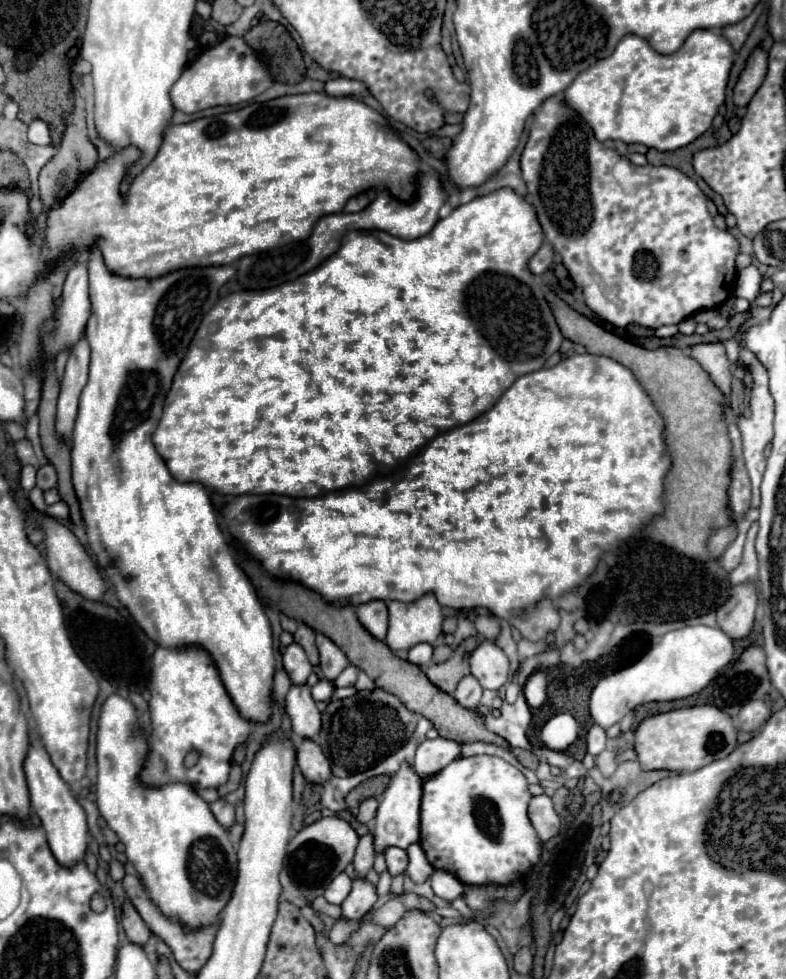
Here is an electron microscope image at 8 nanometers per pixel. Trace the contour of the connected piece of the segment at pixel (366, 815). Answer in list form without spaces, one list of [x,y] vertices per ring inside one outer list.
[[[369,798],[365,800],[361,806],[359,806],[359,814],[357,814],[357,820],[361,824],[369,824],[373,818],[375,818],[375,812],[377,812],[377,800],[375,798]]]

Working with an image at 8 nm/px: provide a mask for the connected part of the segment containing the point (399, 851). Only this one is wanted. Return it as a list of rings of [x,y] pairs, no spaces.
[[[387,848],[385,860],[387,860],[387,870],[391,876],[403,874],[407,868],[407,852],[403,848]]]

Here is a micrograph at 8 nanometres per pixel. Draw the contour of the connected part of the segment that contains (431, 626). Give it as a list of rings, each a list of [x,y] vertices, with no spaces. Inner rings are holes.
[[[425,594],[415,602],[387,602],[389,632],[385,644],[391,650],[409,650],[415,644],[433,644],[441,634],[443,612],[433,594]]]

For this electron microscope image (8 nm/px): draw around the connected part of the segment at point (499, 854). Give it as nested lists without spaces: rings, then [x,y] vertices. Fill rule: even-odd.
[[[495,756],[457,758],[441,772],[423,780],[419,844],[433,868],[459,876],[463,884],[507,884],[527,874],[541,856],[541,840],[527,818],[529,800],[525,776],[505,760]]]

